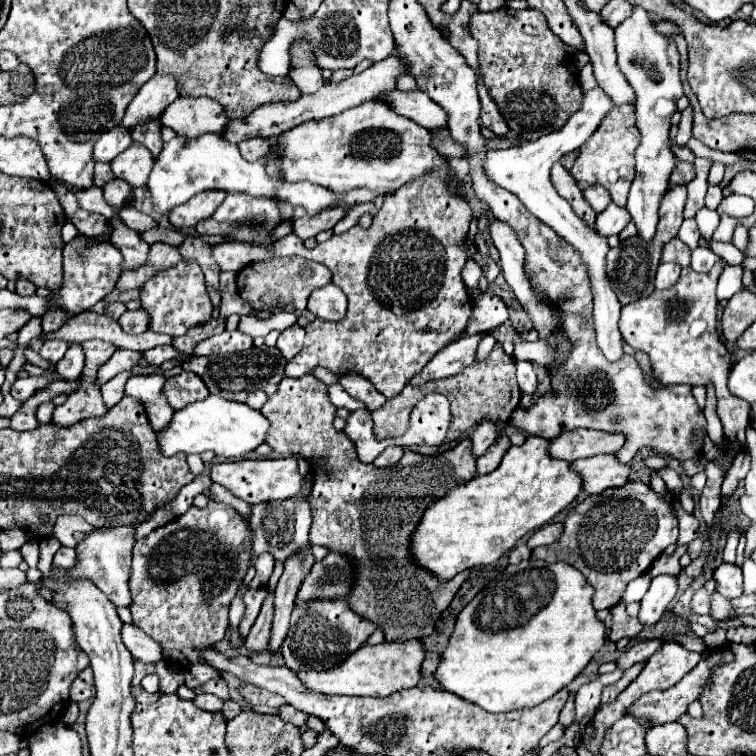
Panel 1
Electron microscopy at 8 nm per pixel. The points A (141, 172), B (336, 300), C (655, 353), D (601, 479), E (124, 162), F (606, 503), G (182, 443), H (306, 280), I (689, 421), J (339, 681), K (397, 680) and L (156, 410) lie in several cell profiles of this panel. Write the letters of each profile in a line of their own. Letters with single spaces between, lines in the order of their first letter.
A E
B
C
D
F
G
H
I
J K
L

